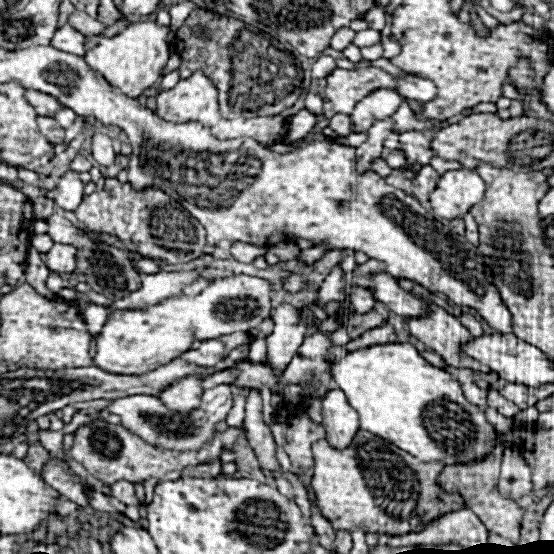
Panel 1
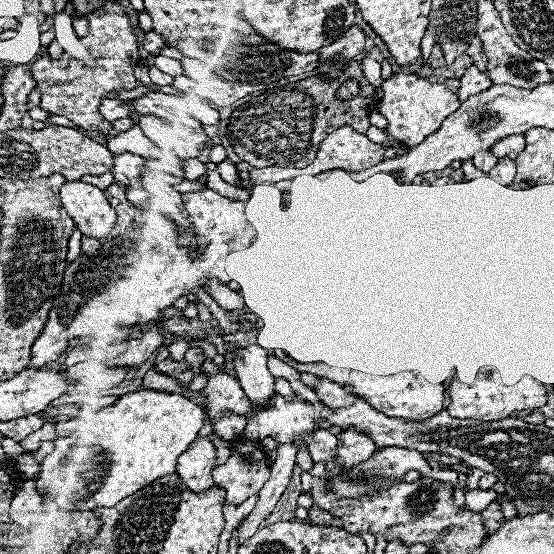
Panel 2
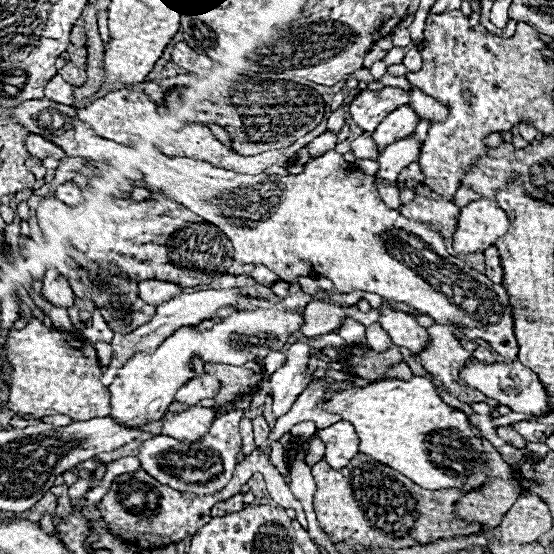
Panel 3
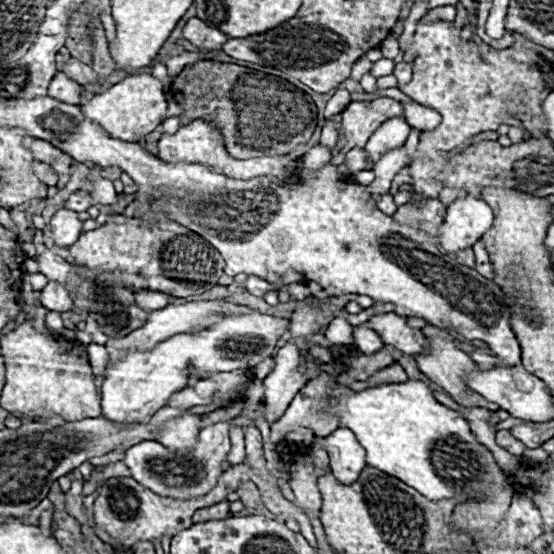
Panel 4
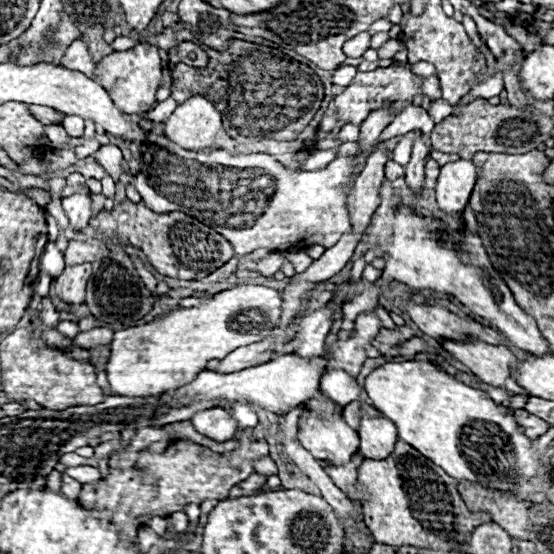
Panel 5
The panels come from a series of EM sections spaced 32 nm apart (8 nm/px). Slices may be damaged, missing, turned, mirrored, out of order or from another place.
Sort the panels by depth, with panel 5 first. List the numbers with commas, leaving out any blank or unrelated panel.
5, 2, 1, 4, 3

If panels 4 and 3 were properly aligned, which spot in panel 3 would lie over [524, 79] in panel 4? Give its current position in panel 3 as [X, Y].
[529, 71]

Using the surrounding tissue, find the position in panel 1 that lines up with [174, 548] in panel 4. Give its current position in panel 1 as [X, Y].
[157, 496]

